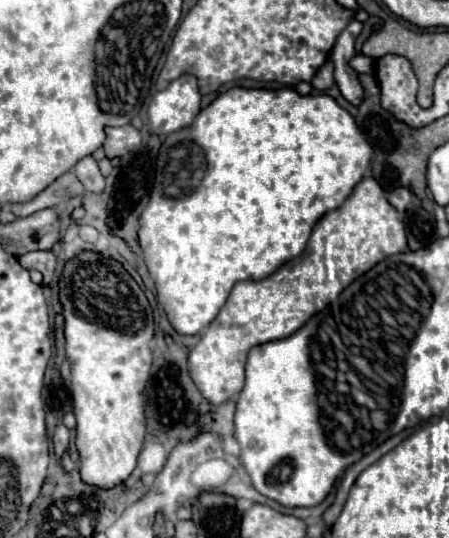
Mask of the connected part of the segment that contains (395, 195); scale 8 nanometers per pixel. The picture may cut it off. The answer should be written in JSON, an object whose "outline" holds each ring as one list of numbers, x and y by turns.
{"outline":[[395,188,389,192,389,202,399,210,405,212,411,204,411,192,407,188]]}

